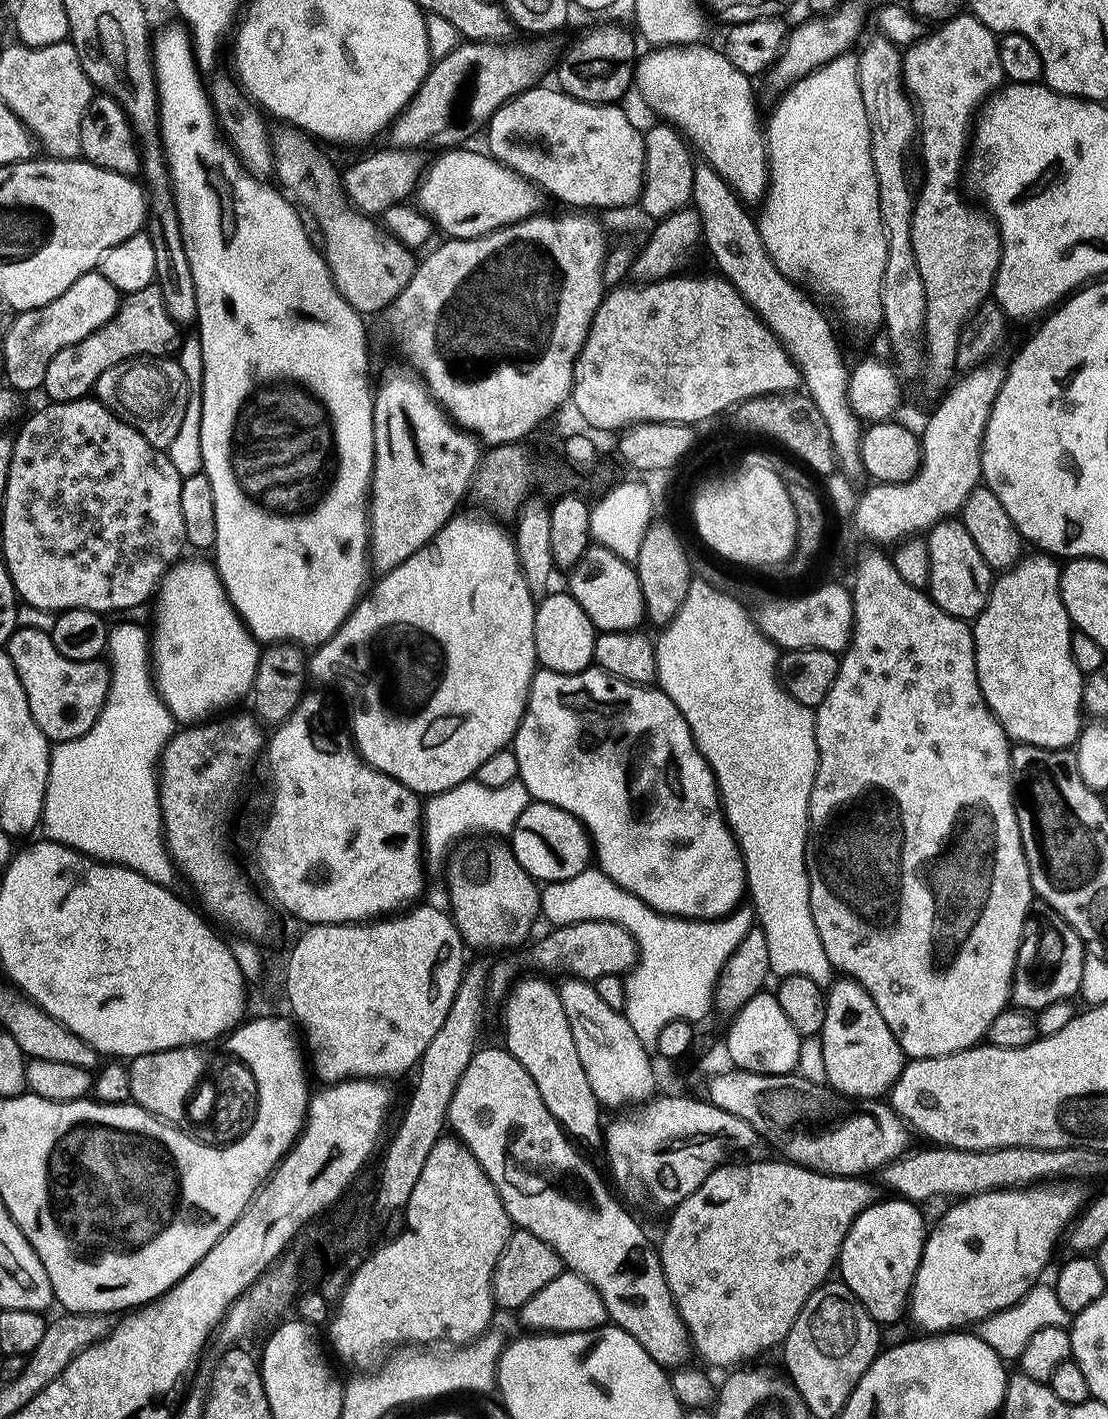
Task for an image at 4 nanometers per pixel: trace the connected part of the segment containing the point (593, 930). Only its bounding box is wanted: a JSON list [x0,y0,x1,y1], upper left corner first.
[528,920,636,981]

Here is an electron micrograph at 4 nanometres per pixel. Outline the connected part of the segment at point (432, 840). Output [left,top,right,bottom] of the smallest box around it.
[422,778,529,861]

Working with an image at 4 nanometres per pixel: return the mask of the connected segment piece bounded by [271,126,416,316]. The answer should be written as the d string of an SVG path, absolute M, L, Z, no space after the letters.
M291 126L279 128L281 129L277 133L274 132L271 135L275 179L279 179L279 185L286 189L302 208L304 206L316 218L324 240L322 251L328 269L331 270L336 289L342 294L344 300L361 315L370 316L374 312L380 310L382 312L412 280L416 265L413 251L388 233L375 219L365 216L352 207L343 192L343 181L339 169L336 170L331 162L319 152L316 148L317 143L307 133Z

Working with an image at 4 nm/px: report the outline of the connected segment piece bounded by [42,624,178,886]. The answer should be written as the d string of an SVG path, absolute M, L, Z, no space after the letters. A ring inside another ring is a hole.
M120 624L111 629L108 634L108 646L106 660L110 665L108 678L108 696L104 700L102 710L94 722L94 726L86 734L82 734L76 740L66 740L57 743L51 749L48 761L48 785L45 788L44 812L42 828L48 831L49 841L64 844L67 848L74 848L85 856L105 864L118 864L121 868L129 868L135 872L141 872L147 880L155 884L171 885L172 879L177 879L178 873L173 865L171 856L168 855L168 846L164 842L162 821L160 818L160 789L158 787L158 761L161 752L168 745L168 741L174 735L174 719L170 710L161 700L154 683L153 661L150 659L150 636L140 624Z

